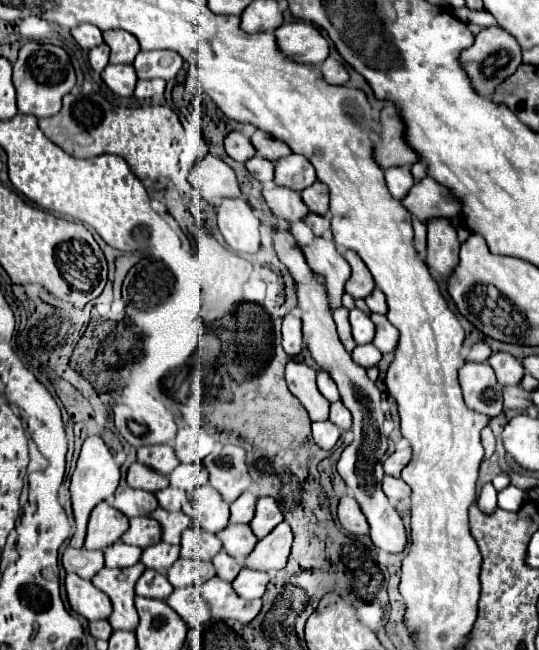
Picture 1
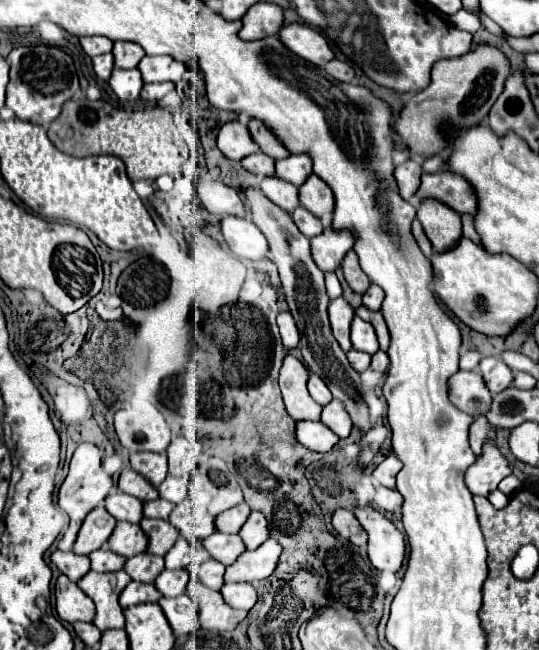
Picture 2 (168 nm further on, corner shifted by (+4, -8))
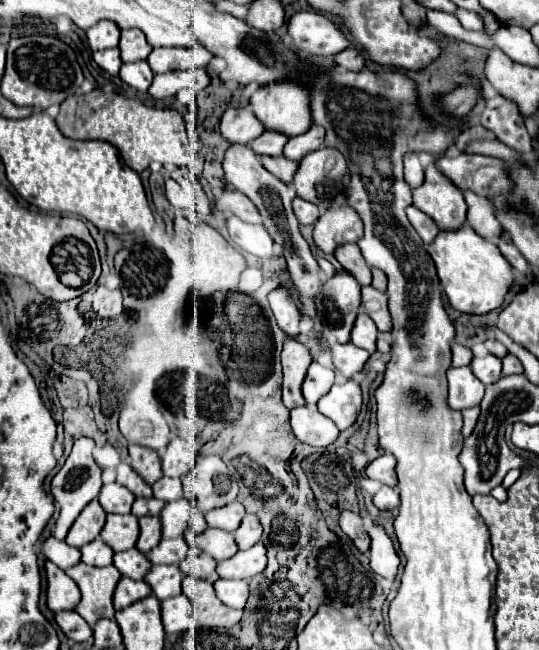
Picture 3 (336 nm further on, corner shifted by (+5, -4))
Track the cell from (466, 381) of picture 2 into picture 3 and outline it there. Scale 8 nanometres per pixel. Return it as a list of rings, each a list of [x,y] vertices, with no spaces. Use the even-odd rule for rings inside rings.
[[[470,367],[448,369],[448,383],[450,383],[448,403],[452,409],[462,411],[480,405],[484,397],[484,383],[474,377]]]

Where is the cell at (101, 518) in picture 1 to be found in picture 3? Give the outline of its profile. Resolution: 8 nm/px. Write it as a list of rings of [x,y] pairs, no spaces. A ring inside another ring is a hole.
[[[94,499],[90,505],[86,505],[86,509],[78,515],[78,521],[74,521],[74,525],[70,527],[70,533],[66,535],[66,543],[72,547],[82,547],[90,541],[94,541],[106,521],[106,513],[102,511],[98,499]]]

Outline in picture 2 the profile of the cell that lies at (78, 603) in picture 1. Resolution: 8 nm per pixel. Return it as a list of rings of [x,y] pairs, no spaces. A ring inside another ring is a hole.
[[[59,575],[57,585],[55,585],[55,609],[57,615],[67,621],[67,623],[77,623],[77,621],[93,621],[95,619],[95,605],[91,597],[87,597],[77,583],[69,581],[65,575]]]

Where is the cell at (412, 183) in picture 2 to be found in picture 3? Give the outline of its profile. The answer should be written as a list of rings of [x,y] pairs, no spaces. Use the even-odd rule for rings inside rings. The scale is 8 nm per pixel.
[[[406,153],[404,155],[404,177],[410,183],[410,187],[420,187],[422,185],[424,169],[422,169],[416,153]]]

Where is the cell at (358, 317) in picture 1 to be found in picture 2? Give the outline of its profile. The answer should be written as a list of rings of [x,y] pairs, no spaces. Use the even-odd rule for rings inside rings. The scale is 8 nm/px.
[[[357,315],[353,317],[353,323],[351,323],[351,343],[355,349],[365,351],[369,355],[377,353],[377,349],[379,349],[379,343],[377,343],[375,331],[371,329],[371,323],[363,321]]]

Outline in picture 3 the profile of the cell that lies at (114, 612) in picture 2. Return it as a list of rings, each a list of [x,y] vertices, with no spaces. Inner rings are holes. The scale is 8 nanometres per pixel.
[[[78,563],[66,569],[66,575],[76,581],[80,587],[82,599],[76,611],[84,617],[88,625],[94,625],[98,619],[114,619],[112,593],[118,579],[122,577],[114,565],[110,567],[90,567]]]

